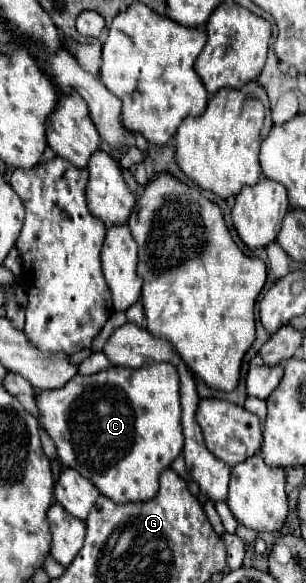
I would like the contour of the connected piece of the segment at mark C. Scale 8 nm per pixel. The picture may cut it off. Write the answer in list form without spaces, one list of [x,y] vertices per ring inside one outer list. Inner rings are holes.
[[[148,362],[148,366],[144,366],[140,370],[134,370],[134,368],[114,368],[112,366],[112,368],[108,368],[104,372],[98,372],[94,376],[74,376],[60,390],[46,390],[46,392],[42,392],[36,398],[36,404],[38,404],[40,416],[42,416],[42,424],[44,424],[44,428],[48,430],[50,438],[56,444],[56,452],[58,452],[58,458],[60,458],[62,466],[72,466],[72,468],[80,470],[80,474],[84,474],[88,480],[92,480],[96,484],[96,488],[104,496],[108,496],[112,502],[116,502],[116,504],[154,498],[156,490],[158,490],[160,470],[170,466],[172,460],[182,452],[182,424],[180,424],[182,408],[180,408],[180,380],[178,378],[180,376],[178,376],[178,370],[174,368],[174,364],[168,364],[168,362]]]

